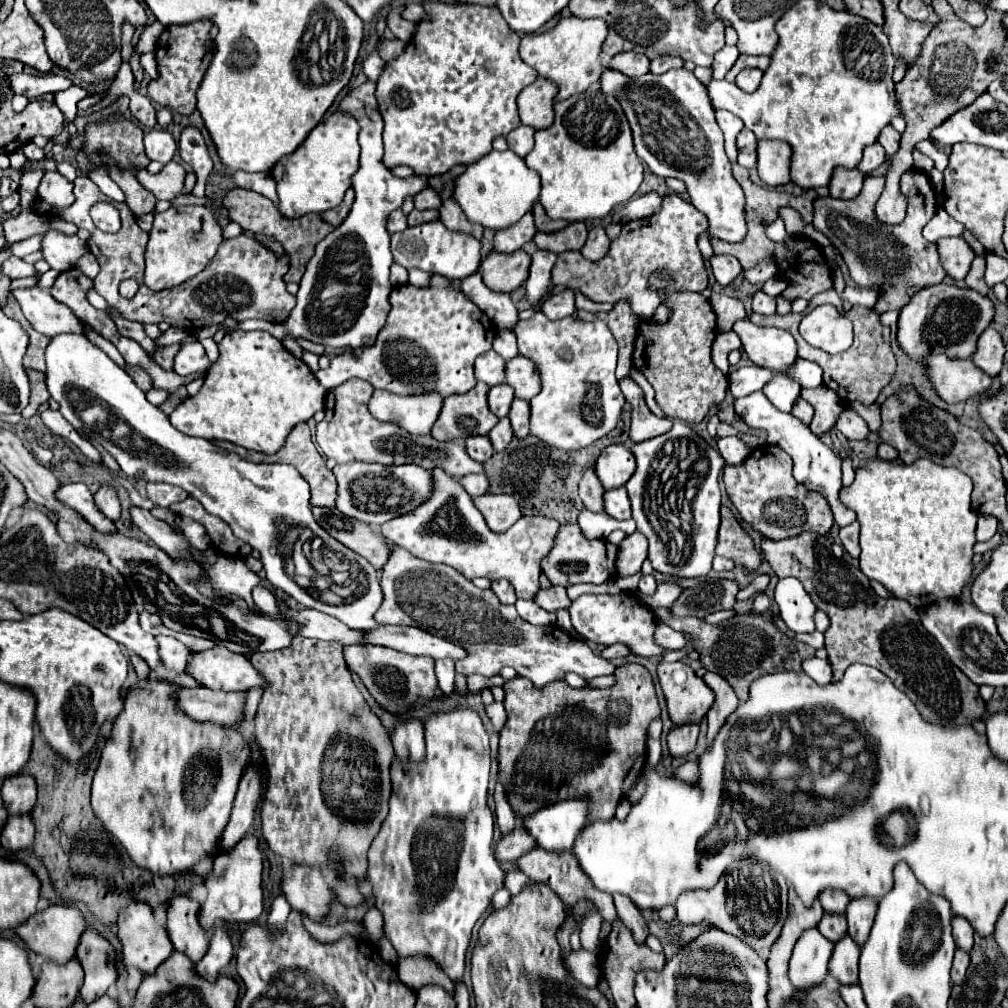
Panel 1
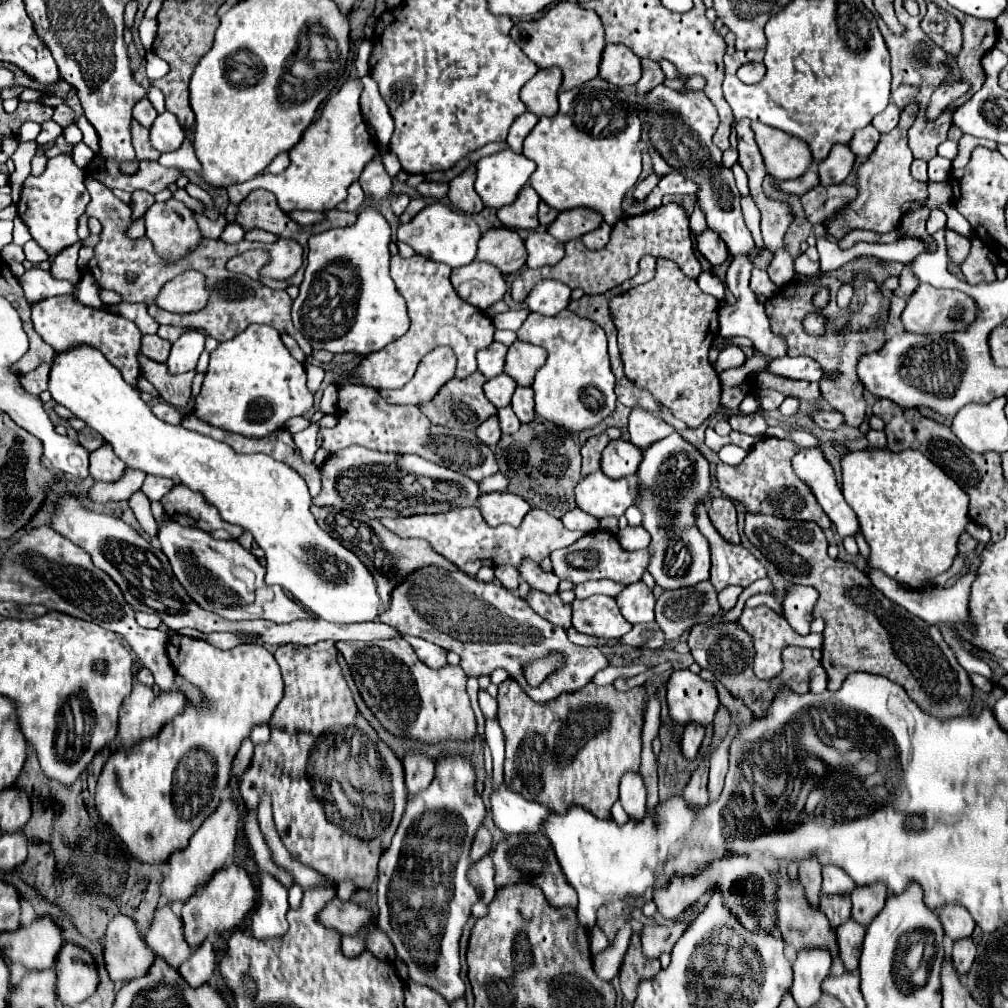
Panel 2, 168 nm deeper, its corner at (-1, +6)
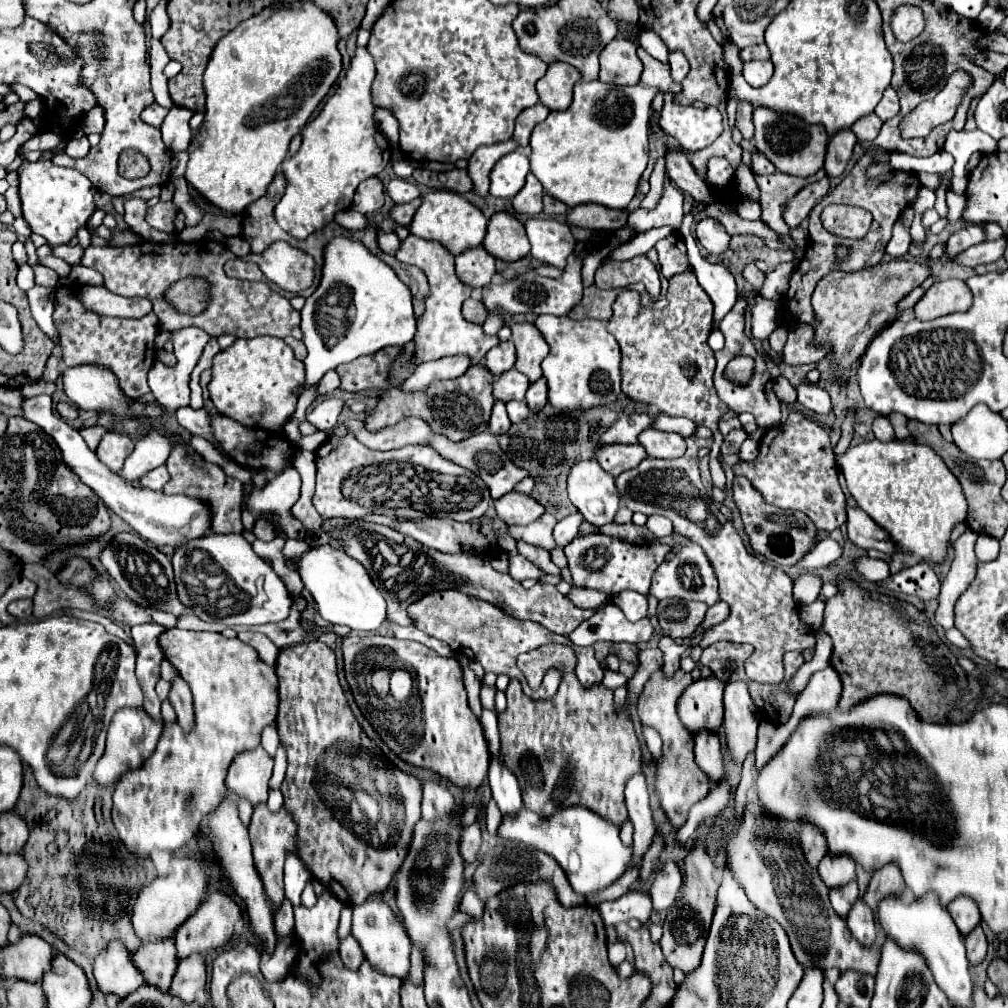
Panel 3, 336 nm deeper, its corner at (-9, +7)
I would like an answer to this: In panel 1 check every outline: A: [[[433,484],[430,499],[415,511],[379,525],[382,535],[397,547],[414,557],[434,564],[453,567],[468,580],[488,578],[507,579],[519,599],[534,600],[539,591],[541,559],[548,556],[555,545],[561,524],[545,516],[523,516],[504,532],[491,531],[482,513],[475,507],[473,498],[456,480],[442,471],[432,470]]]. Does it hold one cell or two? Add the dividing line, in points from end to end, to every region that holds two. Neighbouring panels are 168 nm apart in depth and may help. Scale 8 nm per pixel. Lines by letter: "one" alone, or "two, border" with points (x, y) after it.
A: one

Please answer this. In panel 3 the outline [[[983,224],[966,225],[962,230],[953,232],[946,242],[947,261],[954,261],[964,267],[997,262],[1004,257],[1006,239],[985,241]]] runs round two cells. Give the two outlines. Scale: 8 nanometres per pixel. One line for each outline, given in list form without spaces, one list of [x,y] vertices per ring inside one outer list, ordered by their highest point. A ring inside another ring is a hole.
[[[983,224],[966,225],[962,230],[953,232],[951,237],[946,242],[945,256],[947,261],[955,261],[961,253],[965,252],[971,246],[981,244],[986,240],[985,230]]]
[[[1005,238],[991,240],[990,242],[984,241],[981,244],[976,244],[976,246],[971,246],[965,250],[959,257],[955,258],[954,262],[964,267],[990,264],[1004,257],[1005,249]]]

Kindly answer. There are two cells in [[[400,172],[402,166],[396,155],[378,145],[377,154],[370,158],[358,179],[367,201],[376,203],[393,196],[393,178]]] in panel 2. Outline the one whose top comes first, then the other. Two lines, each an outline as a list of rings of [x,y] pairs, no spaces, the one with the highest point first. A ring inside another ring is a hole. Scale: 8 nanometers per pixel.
[[[378,145],[377,154],[370,158],[358,179],[367,201],[371,203],[393,196],[393,178],[383,165],[384,152],[384,147]]]
[[[385,149],[384,152],[383,165],[385,165],[385,169],[387,169],[391,178],[396,178],[397,174],[402,172],[402,166],[399,159],[387,149]]]

